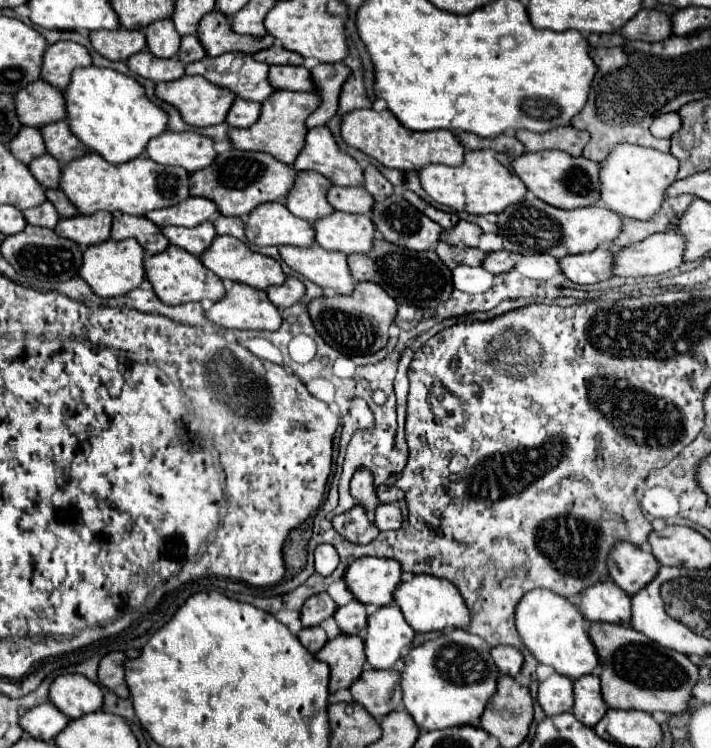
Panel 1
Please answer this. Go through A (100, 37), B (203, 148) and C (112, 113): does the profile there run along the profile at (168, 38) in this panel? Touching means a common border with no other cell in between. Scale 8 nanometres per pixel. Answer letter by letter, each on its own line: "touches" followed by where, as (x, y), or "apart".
A: touches (145, 38)
B: apart
C: apart

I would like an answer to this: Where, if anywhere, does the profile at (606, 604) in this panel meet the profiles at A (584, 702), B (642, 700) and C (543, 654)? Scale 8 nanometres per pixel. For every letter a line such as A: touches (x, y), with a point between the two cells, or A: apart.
A: apart
B: touches (611, 622)
C: touches (580, 612)

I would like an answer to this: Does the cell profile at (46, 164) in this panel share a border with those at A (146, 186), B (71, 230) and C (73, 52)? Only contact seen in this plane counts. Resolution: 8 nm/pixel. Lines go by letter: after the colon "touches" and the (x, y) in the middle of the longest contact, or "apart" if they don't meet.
A: touches (60, 176)
B: apart
C: apart

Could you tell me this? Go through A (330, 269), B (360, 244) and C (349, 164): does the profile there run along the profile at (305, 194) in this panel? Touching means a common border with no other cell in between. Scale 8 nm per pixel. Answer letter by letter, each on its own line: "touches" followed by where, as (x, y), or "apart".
A: apart
B: touches (324, 216)
C: touches (321, 174)

